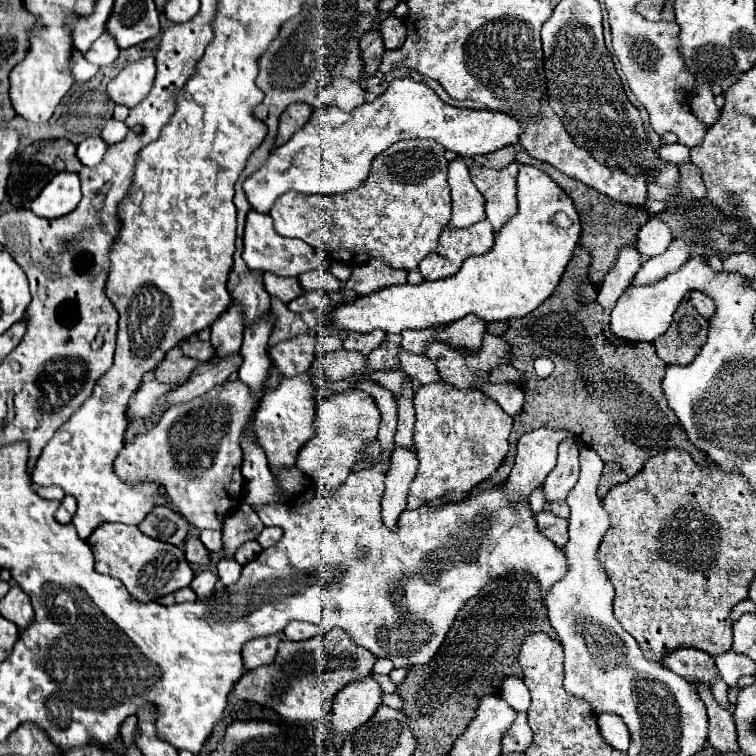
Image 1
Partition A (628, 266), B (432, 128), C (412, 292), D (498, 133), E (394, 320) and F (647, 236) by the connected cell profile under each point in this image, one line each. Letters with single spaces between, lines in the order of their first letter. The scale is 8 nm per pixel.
A
B D
C E
F

